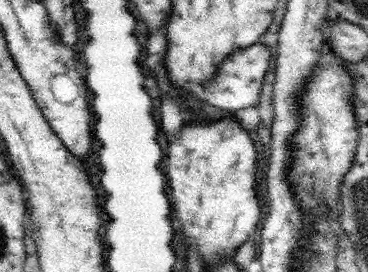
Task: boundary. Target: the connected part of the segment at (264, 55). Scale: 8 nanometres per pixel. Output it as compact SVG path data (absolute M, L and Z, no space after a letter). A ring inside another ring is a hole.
M256 43L247 49L237 50L237 52L229 54L225 59L220 70L217 70L216 78L211 82L207 82L200 89L202 96L209 104L227 110L227 112L236 112L248 106L257 106L263 80L270 68L269 48Z

